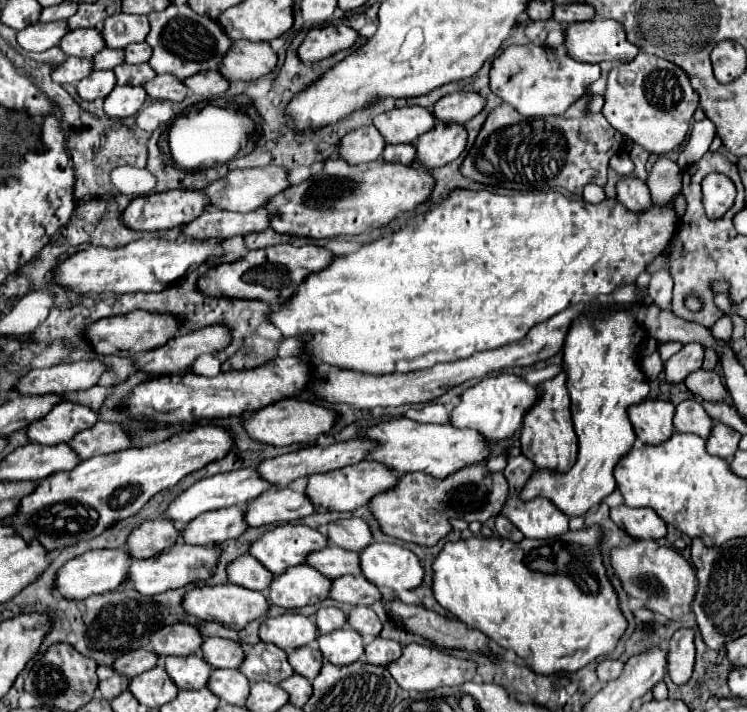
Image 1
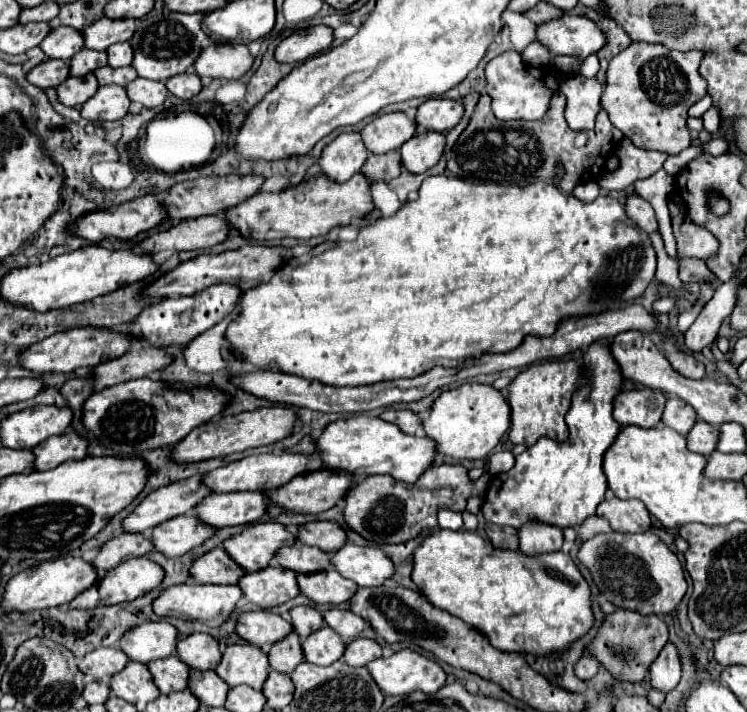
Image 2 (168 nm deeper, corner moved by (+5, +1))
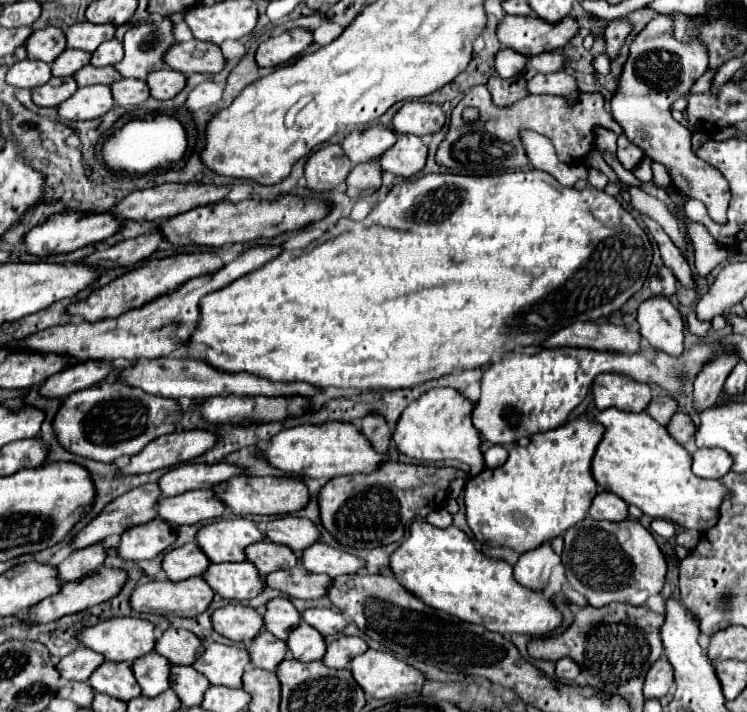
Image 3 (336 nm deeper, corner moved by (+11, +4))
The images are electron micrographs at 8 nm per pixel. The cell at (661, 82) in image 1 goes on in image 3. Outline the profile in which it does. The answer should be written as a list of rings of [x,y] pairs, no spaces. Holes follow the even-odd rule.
[[[656,15],[632,41],[610,105],[612,117],[624,129],[624,135],[634,145],[642,147],[652,161],[666,165],[674,185],[688,199],[700,199],[716,223],[726,223],[726,209],[730,203],[728,183],[720,171],[692,153],[692,133],[672,117],[672,103],[676,97],[690,93],[692,81],[696,81],[704,69],[708,69],[708,51],[704,45],[698,41],[676,41],[672,37],[670,17]]]

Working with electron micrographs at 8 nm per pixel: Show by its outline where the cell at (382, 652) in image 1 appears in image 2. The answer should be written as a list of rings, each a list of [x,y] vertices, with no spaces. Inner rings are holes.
[[[356,638],[348,642],[344,650],[344,662],[348,666],[366,666],[370,660],[380,656],[382,656],[382,648],[372,638]]]

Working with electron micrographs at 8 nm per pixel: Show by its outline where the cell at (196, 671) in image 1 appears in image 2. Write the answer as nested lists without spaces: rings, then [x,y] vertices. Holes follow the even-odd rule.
[[[176,656],[152,660],[152,662],[148,662],[148,670],[150,670],[160,694],[186,690],[186,678],[188,678],[190,668],[184,666],[182,660],[178,660]]]

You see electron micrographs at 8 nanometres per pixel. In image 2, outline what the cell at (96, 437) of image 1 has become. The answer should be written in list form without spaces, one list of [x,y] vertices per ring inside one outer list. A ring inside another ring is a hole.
[[[76,432],[52,436],[50,440],[44,440],[42,444],[32,448],[34,470],[52,470],[66,460],[82,460],[86,456],[86,446],[88,440],[78,436]]]

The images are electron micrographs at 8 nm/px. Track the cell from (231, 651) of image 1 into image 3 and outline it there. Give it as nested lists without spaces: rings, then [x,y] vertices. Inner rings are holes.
[[[166,629],[156,641],[156,651],[164,655],[172,665],[192,665],[202,653],[204,643],[192,631]]]

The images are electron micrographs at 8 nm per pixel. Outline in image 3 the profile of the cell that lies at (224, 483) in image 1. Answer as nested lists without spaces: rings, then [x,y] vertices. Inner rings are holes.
[[[146,483],[120,495],[76,535],[74,547],[82,549],[100,543],[110,535],[122,535],[124,529],[130,529],[132,525],[156,519],[156,501],[160,497],[158,483]]]

